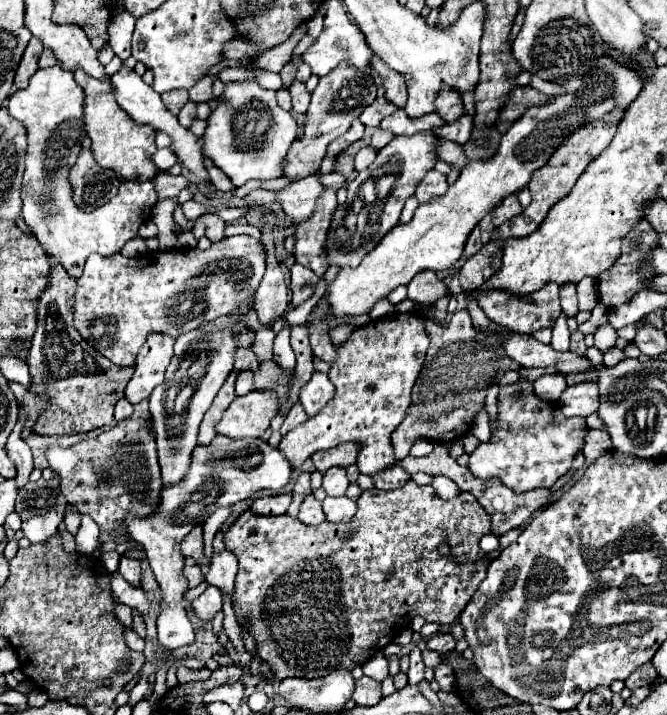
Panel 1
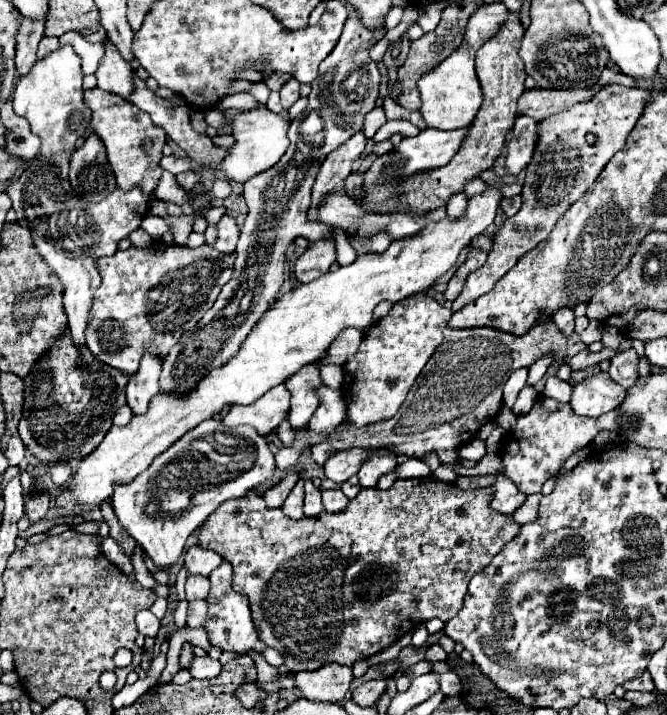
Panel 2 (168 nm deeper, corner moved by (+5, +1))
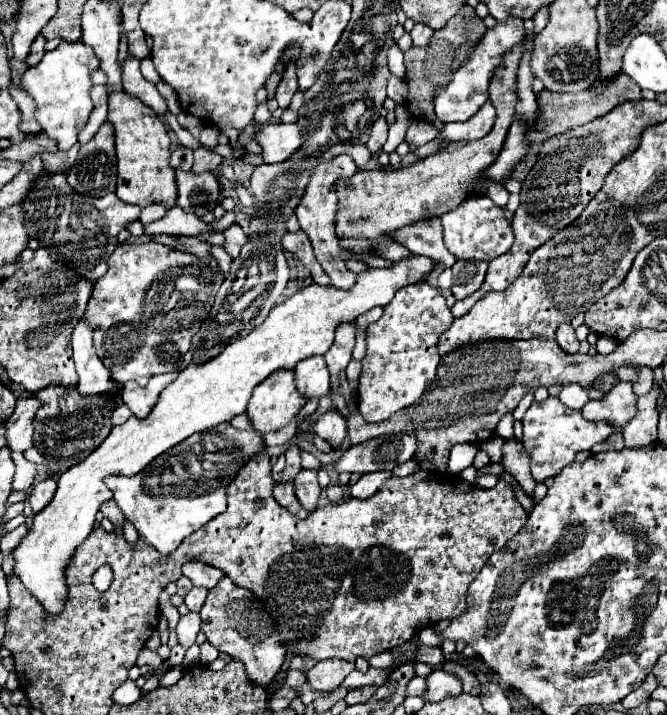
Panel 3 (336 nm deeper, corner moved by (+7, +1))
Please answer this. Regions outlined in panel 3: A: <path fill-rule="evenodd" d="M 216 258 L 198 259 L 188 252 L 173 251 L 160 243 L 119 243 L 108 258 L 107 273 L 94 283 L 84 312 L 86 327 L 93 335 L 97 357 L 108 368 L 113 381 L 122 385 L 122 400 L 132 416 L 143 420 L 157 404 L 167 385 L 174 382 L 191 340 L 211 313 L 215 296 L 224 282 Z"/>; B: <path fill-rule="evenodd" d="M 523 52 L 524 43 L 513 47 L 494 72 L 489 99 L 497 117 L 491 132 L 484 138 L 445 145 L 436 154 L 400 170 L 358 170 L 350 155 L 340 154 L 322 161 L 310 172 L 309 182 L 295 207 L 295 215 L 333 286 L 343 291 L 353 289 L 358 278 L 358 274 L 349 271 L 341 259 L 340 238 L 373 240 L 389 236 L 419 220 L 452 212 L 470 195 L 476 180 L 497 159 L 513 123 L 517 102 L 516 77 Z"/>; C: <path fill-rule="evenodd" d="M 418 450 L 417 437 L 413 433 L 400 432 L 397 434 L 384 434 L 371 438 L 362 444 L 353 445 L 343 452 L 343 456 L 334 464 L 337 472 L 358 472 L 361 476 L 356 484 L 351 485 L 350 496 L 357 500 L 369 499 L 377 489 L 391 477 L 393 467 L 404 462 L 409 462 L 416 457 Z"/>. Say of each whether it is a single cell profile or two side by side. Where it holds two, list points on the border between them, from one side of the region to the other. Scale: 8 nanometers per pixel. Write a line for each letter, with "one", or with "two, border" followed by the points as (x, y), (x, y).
A: two, border (175, 373), (158, 373), (153, 375), (144, 385), (133, 381), (125, 382), (122, 385)
B: two, border (358, 170), (352, 175), (338, 178), (332, 184), (337, 196), (334, 232), (338, 239)
C: two, border (390, 473), (382, 470), (361, 474)

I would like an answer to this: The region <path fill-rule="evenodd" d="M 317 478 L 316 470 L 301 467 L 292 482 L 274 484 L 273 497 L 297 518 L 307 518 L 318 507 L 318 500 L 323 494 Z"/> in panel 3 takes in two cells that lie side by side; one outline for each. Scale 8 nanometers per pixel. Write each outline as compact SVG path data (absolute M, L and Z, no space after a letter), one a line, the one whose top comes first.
M301 467L301 470L292 480L297 500L309 513L315 511L318 507L318 500L323 494L317 478L316 470Z
M292 482L274 484L272 493L276 502L286 510L289 510L291 514L297 516L297 518L304 519L309 516L309 511L303 508L301 503L299 503L299 500L297 500L297 495L295 494Z

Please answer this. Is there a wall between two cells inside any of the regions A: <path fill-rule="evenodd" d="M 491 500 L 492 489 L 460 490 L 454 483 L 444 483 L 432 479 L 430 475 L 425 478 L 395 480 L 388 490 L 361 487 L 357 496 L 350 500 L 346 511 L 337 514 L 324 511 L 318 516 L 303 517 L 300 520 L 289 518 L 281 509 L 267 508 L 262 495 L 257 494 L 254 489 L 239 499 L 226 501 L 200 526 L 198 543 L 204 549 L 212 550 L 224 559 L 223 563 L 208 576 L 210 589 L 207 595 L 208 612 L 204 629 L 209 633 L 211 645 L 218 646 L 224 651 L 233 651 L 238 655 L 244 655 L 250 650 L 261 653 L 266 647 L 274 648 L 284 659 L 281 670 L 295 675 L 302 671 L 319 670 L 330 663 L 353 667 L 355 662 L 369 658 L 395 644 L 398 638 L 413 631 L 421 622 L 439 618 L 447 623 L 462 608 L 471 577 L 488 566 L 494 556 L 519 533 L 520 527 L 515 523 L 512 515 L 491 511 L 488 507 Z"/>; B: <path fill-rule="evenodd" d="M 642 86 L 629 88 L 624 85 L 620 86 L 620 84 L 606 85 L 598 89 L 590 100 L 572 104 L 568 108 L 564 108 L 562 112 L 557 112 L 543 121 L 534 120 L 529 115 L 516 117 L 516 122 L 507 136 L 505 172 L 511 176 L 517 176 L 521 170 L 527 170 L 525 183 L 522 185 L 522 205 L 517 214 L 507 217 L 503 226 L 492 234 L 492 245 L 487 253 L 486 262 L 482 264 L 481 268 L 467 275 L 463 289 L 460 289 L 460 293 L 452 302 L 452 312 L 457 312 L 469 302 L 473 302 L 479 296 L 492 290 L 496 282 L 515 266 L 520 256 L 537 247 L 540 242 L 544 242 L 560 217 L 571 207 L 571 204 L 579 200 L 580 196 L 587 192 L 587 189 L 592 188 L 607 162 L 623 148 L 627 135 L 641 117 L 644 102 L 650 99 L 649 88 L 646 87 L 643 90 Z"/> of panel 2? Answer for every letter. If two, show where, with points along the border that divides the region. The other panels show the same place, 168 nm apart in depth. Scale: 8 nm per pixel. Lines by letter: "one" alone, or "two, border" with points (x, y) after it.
A: two, border (224, 559), (232, 567), (231, 586), (246, 599), (256, 634), (266, 646)
B: two, border (540, 121), (537, 143), (526, 169)

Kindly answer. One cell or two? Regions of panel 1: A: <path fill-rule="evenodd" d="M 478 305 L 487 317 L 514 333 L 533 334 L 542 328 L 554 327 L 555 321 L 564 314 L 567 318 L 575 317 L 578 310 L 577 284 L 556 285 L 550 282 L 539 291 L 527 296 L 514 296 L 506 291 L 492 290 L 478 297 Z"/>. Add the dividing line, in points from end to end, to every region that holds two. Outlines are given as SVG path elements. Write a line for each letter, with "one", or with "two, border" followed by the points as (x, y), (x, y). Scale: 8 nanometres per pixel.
A: two, border (559, 286), (558, 300), (562, 313)

